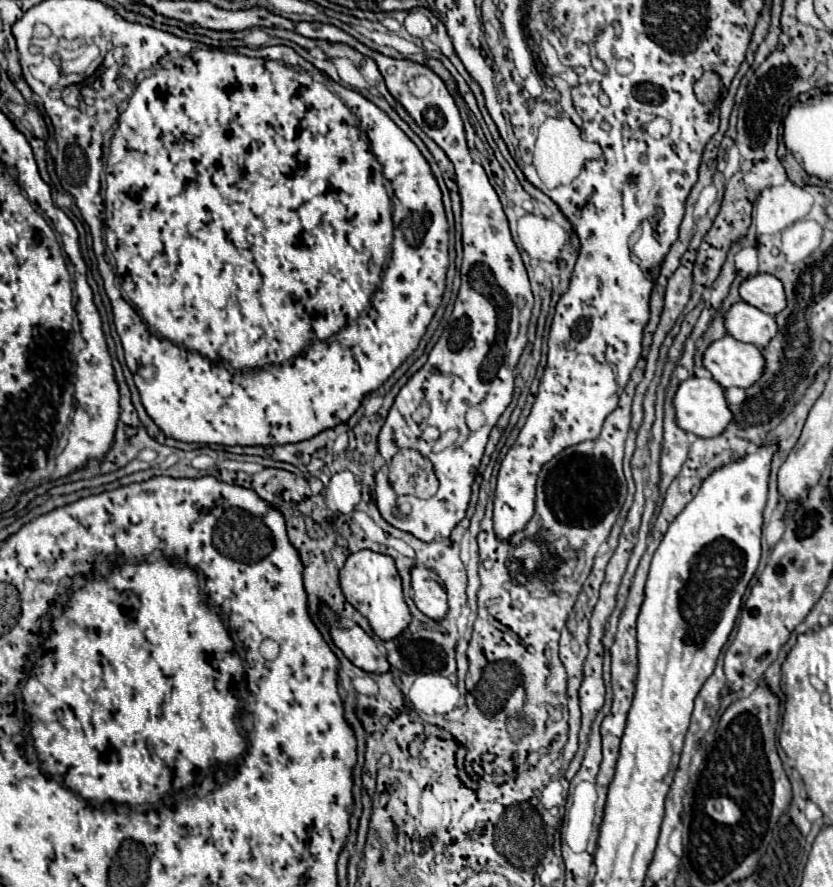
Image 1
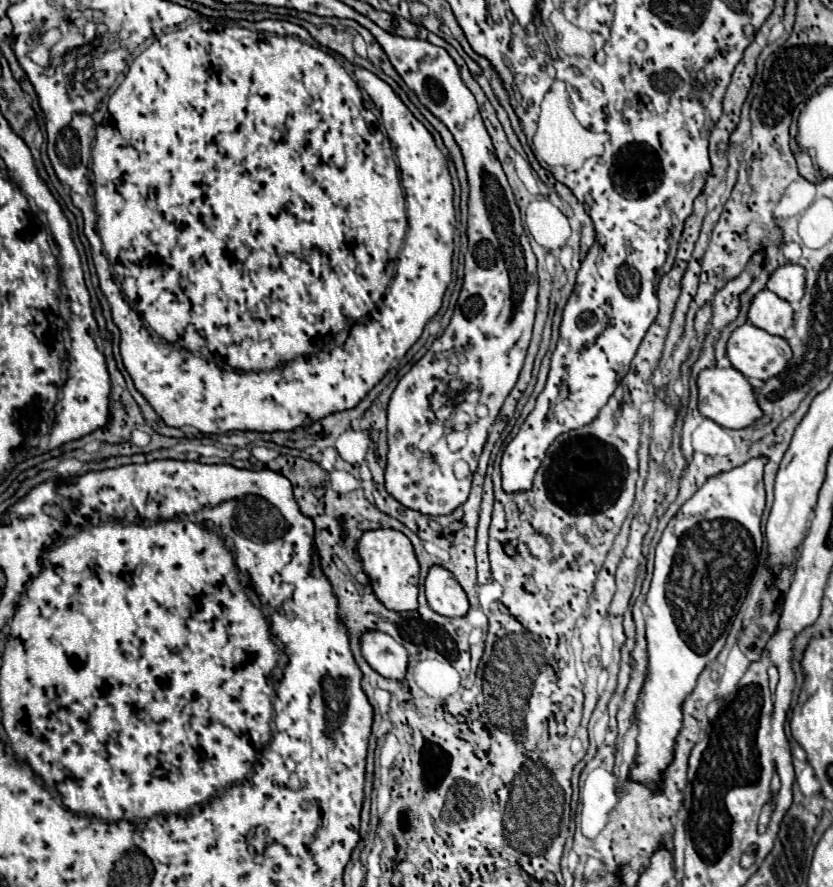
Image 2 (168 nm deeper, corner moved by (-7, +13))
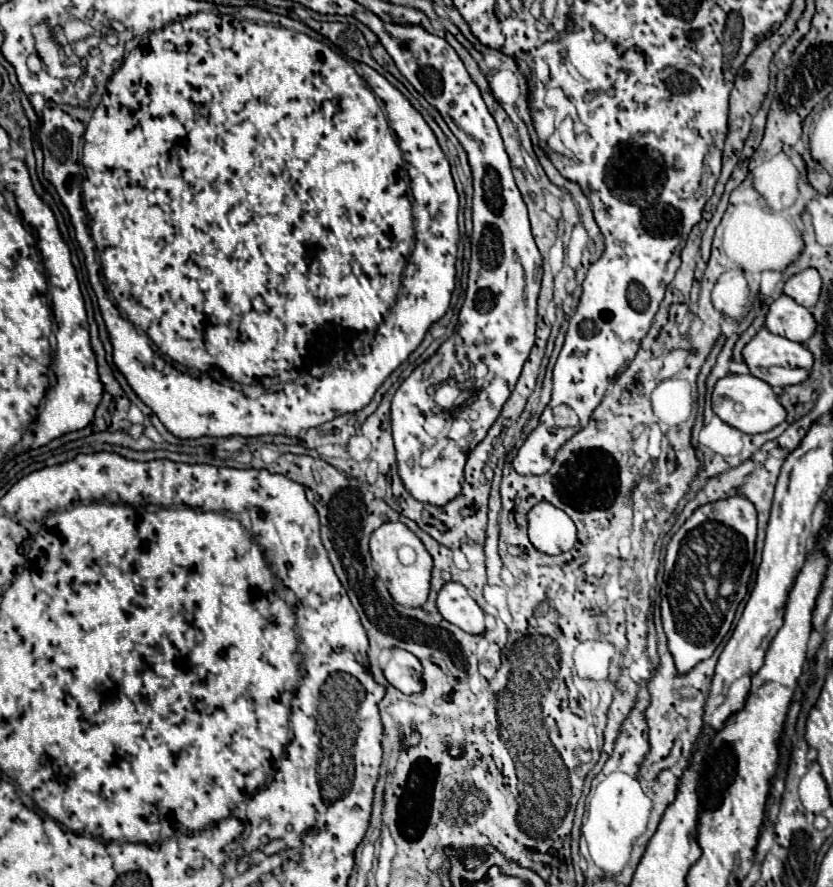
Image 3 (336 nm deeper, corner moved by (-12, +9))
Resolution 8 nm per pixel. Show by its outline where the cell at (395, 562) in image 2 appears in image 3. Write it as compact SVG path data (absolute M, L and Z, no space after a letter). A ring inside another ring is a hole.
M383 523L379 529L373 531L369 541L369 550L377 575L381 577L381 581L387 585L391 597L403 605L403 607L421 607L427 601L429 595L429 573L433 569L433 559L427 553L427 549L423 547L423 543L419 541L419 537L405 527L403 523ZM401 547L410 547L417 553L417 561L410 565L401 563L397 559L397 549Z

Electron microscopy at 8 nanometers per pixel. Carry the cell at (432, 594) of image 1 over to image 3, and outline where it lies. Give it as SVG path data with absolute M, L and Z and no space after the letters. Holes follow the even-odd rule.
M449 581L441 587L437 595L437 609L443 615L443 619L461 627L467 633L477 635L485 631L485 621L483 621L485 615L461 583Z

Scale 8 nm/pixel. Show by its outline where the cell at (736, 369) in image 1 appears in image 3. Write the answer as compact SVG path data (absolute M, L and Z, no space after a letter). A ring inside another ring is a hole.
M765 327L759 329L757 335L745 345L743 359L745 359L751 375L769 383L771 387L787 387L787 385L797 385L797 383L805 381L809 375L809 369L813 365L813 355L809 353L807 347L803 347L803 343L793 343L785 337L773 335Z

